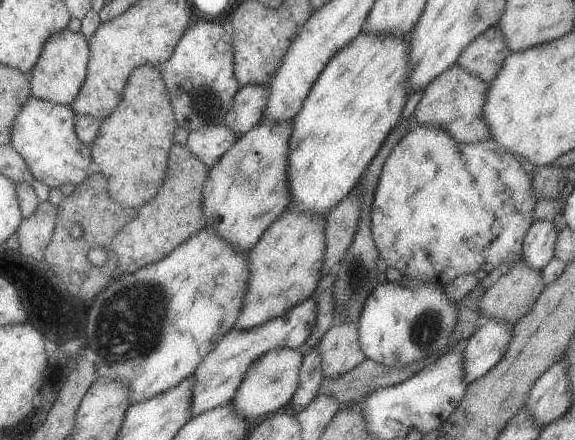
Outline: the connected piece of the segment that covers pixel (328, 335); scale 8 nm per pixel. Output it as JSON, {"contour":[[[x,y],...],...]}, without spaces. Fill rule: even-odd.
{"contour":[[[358,322],[335,324],[323,334],[317,347],[324,377],[344,374],[367,358],[361,349],[359,337]]]}

